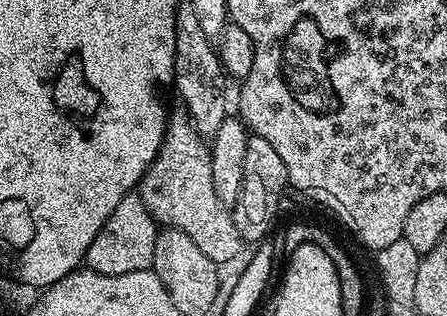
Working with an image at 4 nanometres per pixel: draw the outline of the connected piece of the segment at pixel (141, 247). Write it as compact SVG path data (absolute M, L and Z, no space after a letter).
M137 191L129 192L120 200L116 210L101 228L83 260L85 267L93 272L115 276L134 273L136 270L151 269L155 260L156 238L159 229Z

